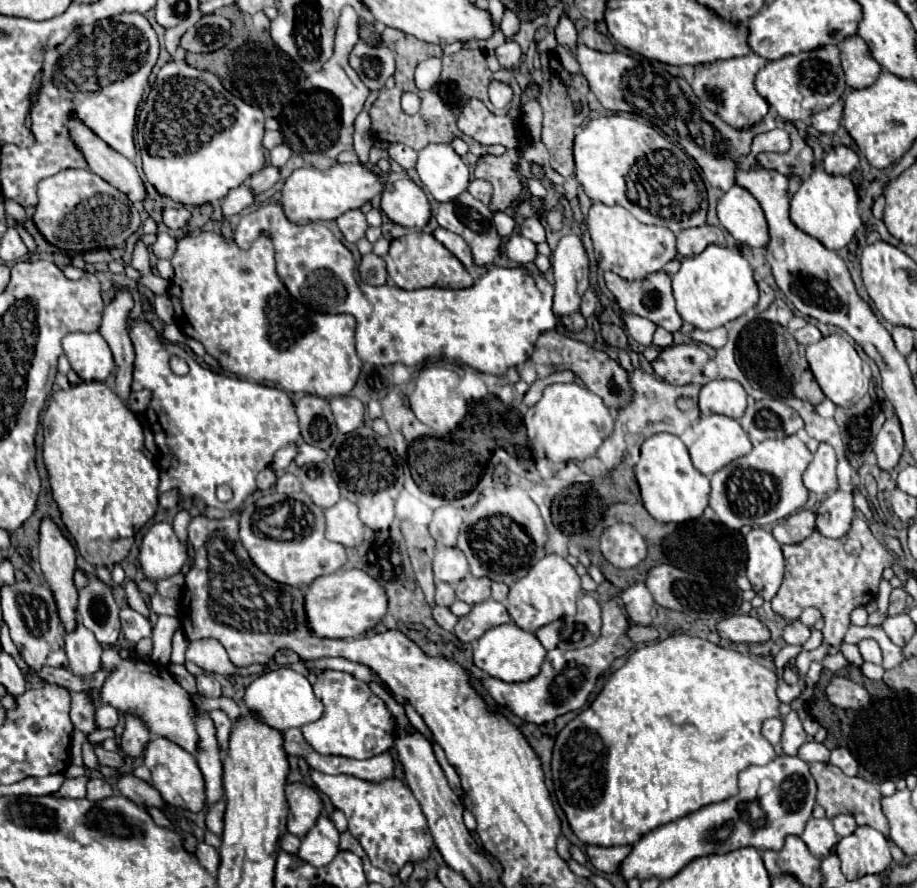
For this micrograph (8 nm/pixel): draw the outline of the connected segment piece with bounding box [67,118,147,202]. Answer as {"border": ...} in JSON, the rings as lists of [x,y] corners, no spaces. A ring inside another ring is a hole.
{"border":[[[73,118],[73,120],[69,120],[67,126],[71,130],[73,142],[81,148],[83,156],[87,158],[89,168],[97,176],[101,176],[105,182],[109,182],[119,192],[127,194],[127,198],[131,202],[141,202],[147,198],[145,184],[143,184],[135,164],[129,158],[113,152],[103,140],[99,140],[79,120]]]}

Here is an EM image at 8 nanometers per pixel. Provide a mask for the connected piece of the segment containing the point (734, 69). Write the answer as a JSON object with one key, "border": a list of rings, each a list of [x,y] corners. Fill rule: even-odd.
{"border":[[[747,54],[741,58],[729,58],[729,60],[717,60],[717,62],[709,62],[709,64],[697,64],[695,66],[695,78],[691,82],[697,98],[713,112],[717,114],[721,120],[725,120],[731,128],[735,130],[743,130],[743,128],[751,128],[753,124],[757,124],[769,110],[769,106],[765,104],[765,100],[757,94],[755,86],[753,86],[753,78],[755,74],[767,64],[767,60],[763,60],[759,54]]]}

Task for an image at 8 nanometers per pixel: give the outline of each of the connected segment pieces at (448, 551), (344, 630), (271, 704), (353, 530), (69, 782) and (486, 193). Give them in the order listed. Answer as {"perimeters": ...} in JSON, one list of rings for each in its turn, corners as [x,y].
{"perimeters":[[[[439,548],[433,556],[433,574],[449,584],[457,584],[465,576],[473,576],[467,556],[459,548]]],[[[343,568],[313,580],[305,590],[305,612],[309,616],[309,628],[321,638],[359,638],[373,630],[387,614],[387,594],[365,570]]],[[[277,668],[277,670],[265,672],[259,678],[255,678],[249,684],[249,688],[245,690],[245,704],[265,724],[269,724],[271,728],[281,730],[281,732],[285,732],[289,728],[301,728],[303,724],[315,722],[323,714],[323,704],[321,704],[321,700],[315,698],[309,680],[291,668]]],[[[339,500],[335,506],[325,510],[327,518],[327,540],[343,546],[359,546],[363,542],[365,526],[357,516],[357,506],[349,500]]],[[[81,776],[81,778],[67,778],[61,788],[55,792],[57,798],[85,798],[85,784],[87,784],[87,778]]],[[[473,180],[467,190],[469,190],[471,196],[475,196],[477,200],[481,200],[485,206],[489,206],[491,196],[493,196],[493,186],[487,180]]]]}

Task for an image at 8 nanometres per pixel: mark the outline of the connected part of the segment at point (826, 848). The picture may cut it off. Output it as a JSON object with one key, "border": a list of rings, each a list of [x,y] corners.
{"border":[[[811,818],[805,826],[805,832],[801,834],[801,840],[807,844],[813,856],[825,858],[831,854],[833,846],[839,842],[839,836],[835,834],[833,822],[829,818],[823,818],[823,820]]]}

